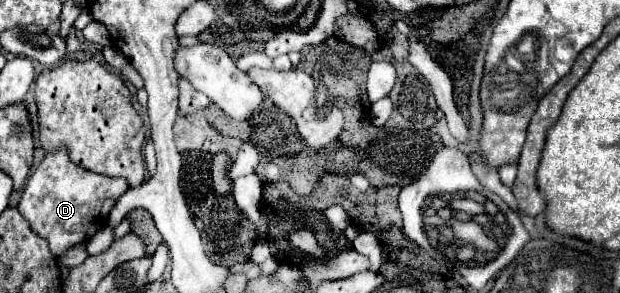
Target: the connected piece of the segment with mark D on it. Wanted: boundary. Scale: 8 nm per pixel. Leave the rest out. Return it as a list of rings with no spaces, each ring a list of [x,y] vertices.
[[[59,149],[57,153],[45,155],[41,165],[33,171],[17,209],[29,221],[31,229],[39,237],[47,239],[53,257],[59,257],[69,247],[91,239],[93,233],[101,229],[103,223],[107,223],[111,207],[127,189],[129,183],[125,179],[95,175],[75,165],[67,151]]]

